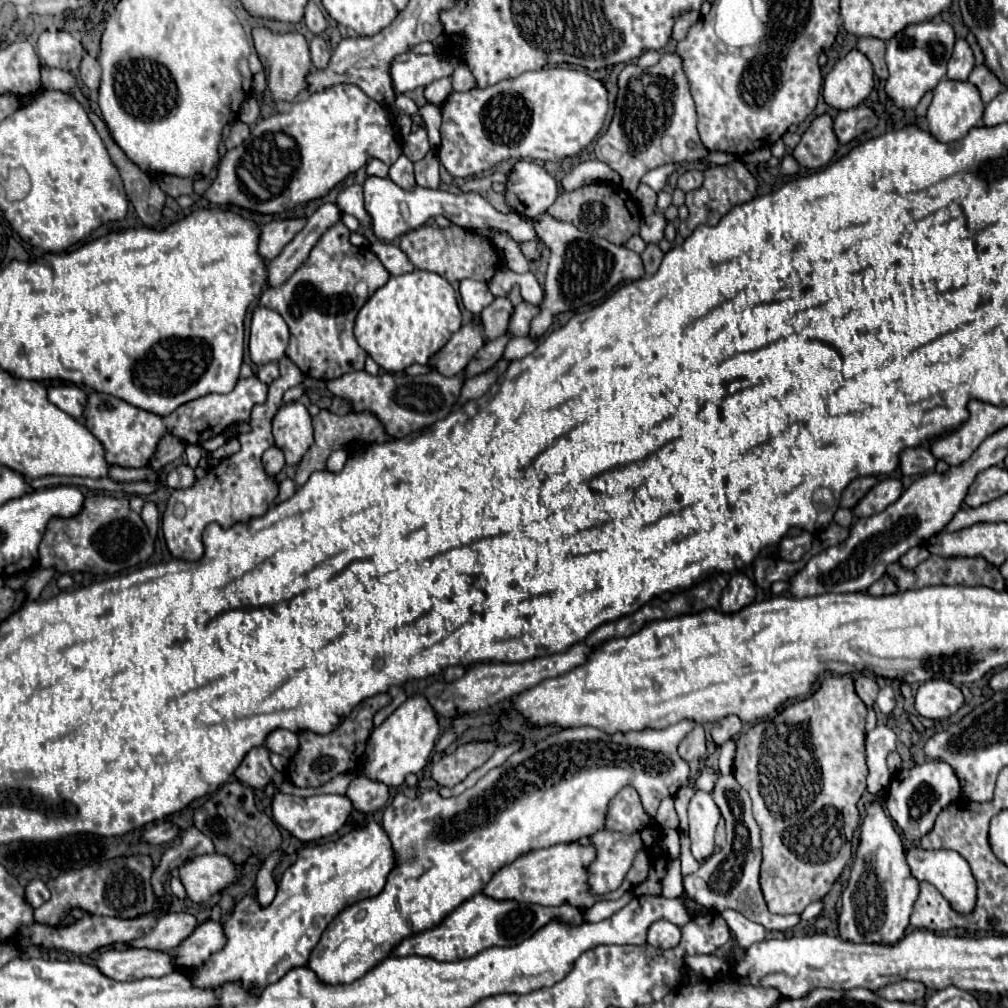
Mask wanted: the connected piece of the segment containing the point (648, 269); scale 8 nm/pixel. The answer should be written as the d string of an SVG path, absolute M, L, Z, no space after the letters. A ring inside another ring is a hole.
M647 244L645 252L641 254L641 260L643 260L643 266L645 266L645 276L651 276L657 272L661 260L663 260L663 252L659 250L657 244Z

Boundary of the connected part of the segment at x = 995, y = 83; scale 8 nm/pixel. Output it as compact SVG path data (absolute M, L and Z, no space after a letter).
M975 66L969 76L969 82L975 84L975 88L979 90L983 104L989 104L1003 90L999 80L985 66Z

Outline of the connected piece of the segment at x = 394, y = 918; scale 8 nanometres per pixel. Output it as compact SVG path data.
M681 720L677 724L671 724L663 730L647 730L647 732L629 732L629 734L605 734L605 732L599 732L597 728L569 728L569 730L559 730L551 736L547 736L545 740L541 740L539 744L531 746L531 748L525 748L525 750L519 750L515 752L513 756L509 756L505 760L505 764L493 768L489 774L485 774L473 788L467 788L463 794L459 796L453 796L453 798L441 798L439 792L435 790L429 790L425 792L423 796L419 798L407 798L405 794L397 794L393 798L393 802L385 808L383 812L383 830L389 834L391 842L393 842L393 848L395 848L395 856L399 860L399 864L395 866L395 872L391 872L391 876L387 878L387 888L375 896L375 898L367 898L367 900L361 900L349 908L345 908L329 926L327 930L323 932L319 944L313 948L311 956L309 956L309 962L307 962L307 968L313 970L317 974L317 978L323 982L323 984L351 984L351 980L357 980L359 976L363 976L363 972L369 972L375 964L379 964L379 960L385 960L391 950L395 948L395 944L399 944L399 940L407 938L407 936L413 936L415 932L423 932L427 928L433 928L435 924L439 924L439 920L443 920L443 916L447 916L447 912L453 912L459 904L463 904L463 900L469 900L471 896L475 896L483 884L487 884L487 880L491 880L491 876L503 866L503 864L509 864L513 862L515 858L531 852L531 850L537 850L537 848L549 848L553 844L559 844L559 842L577 842L581 836L589 836L593 832L597 832L599 828L603 828L603 820L605 820L605 810L607 810L607 804L609 800L623 788L623 786L633 786L639 794L641 794L641 800L643 800L643 806L647 808L647 812L651 812L651 816L655 816L657 808L659 808L659 802L667 796L675 796L675 792L685 786L689 782L689 764L685 760L681 760L677 756L677 746L681 744L681 740L687 736L687 732L693 728L693 722L691 720Z

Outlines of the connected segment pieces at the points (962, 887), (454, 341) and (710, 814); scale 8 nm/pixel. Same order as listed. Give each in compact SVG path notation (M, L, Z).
M911 848L907 852L907 864L911 868L911 874L921 882L931 882L951 904L957 912L971 912L971 908L975 906L975 894L977 894L977 886L975 886L975 878L971 876L969 864L953 850L939 850L939 852L929 852L929 850L921 850L921 848Z
M469 322L461 326L455 336L447 342L445 348L441 348L429 364L437 368L443 376L457 376L463 372L463 368L473 360L477 350L483 346L483 324L481 322Z
M695 792L689 802L689 838L691 838L691 854L697 862L703 862L713 854L715 848L715 826L721 814L711 794Z

